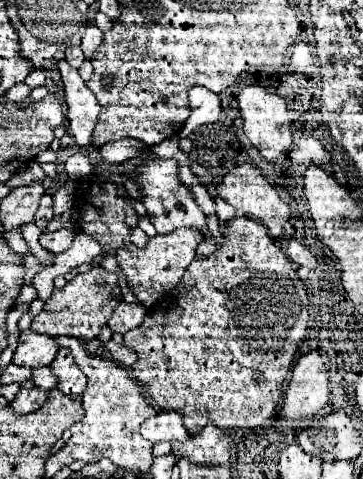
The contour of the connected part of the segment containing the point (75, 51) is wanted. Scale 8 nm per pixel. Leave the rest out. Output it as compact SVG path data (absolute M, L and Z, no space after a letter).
M70 46L70 48L66 48L66 60L68 60L70 66L80 68L80 64L84 62L84 52L82 52L82 48L80 48L80 46Z

